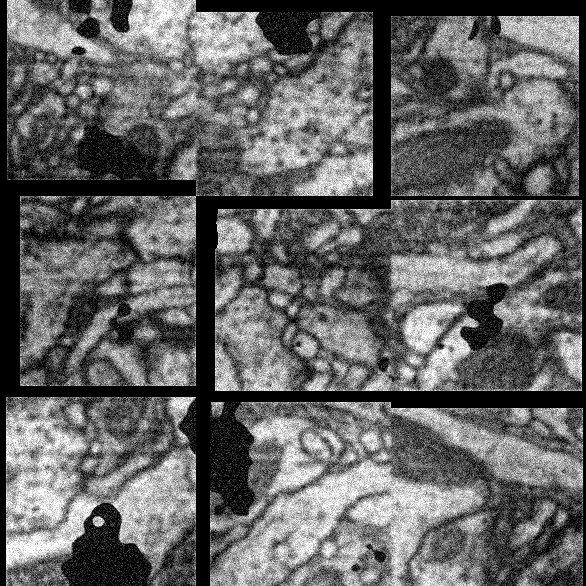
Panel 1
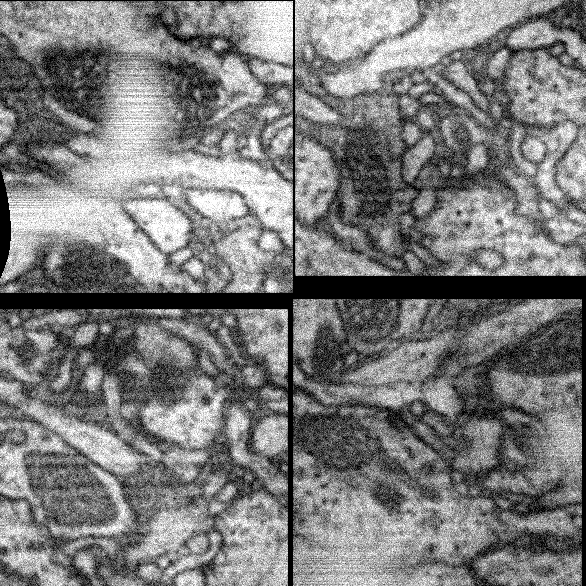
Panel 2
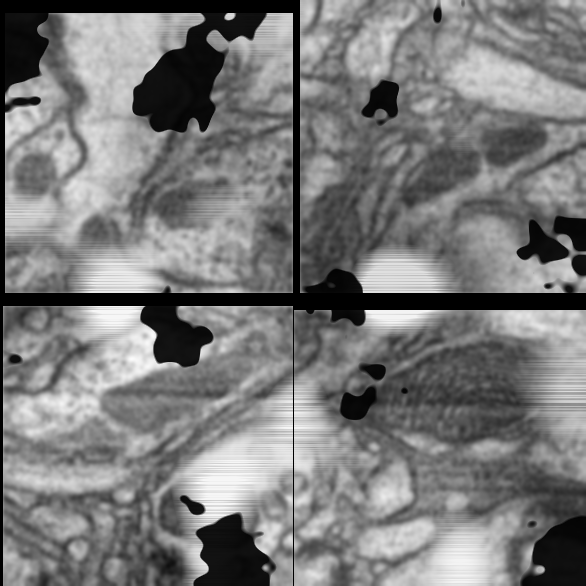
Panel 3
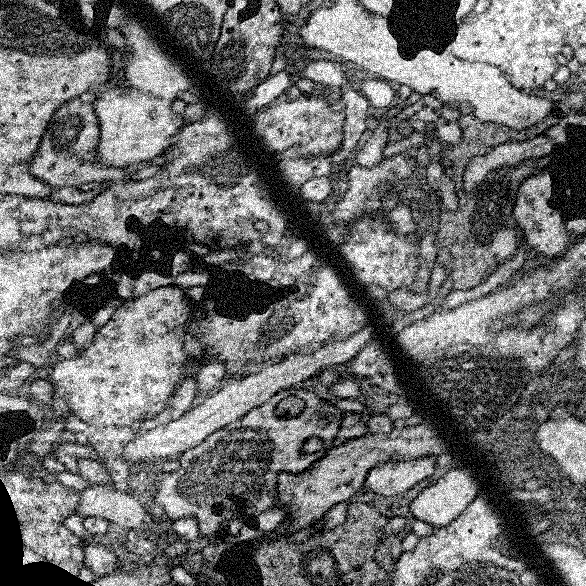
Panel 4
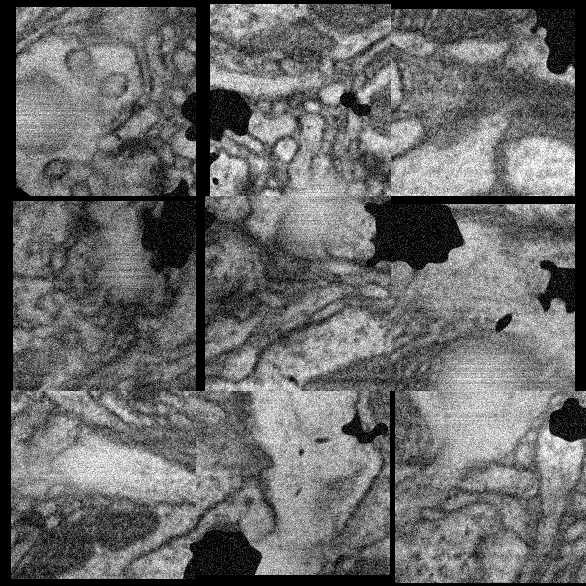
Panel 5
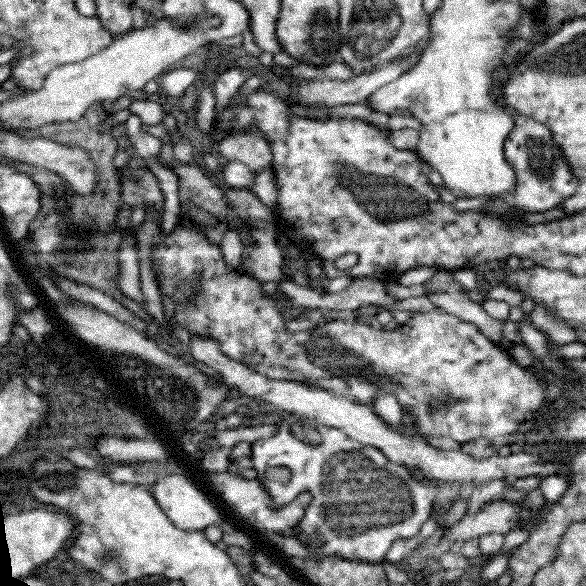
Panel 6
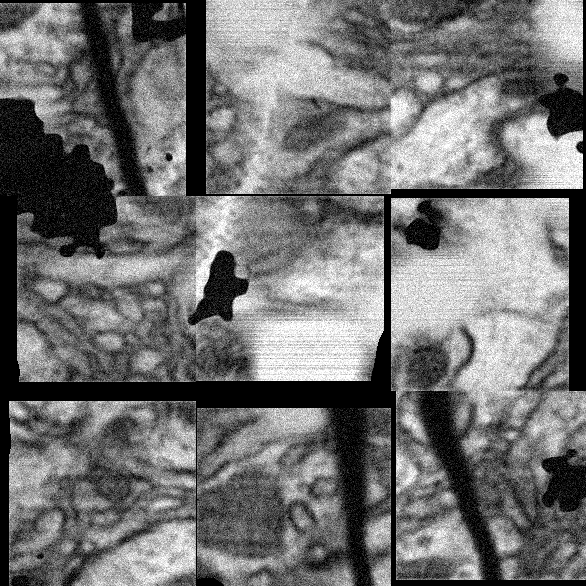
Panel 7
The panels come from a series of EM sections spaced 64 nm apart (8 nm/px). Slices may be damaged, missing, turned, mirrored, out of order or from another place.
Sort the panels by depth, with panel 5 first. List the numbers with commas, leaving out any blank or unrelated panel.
5, 3, 7, 6, 4, 2, 1

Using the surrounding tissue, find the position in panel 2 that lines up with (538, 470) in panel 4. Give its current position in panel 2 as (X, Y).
(18, 156)

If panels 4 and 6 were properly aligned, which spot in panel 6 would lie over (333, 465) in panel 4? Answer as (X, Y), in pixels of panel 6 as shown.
(254, 493)

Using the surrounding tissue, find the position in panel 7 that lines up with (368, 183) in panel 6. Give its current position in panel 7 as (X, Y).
(425, 570)

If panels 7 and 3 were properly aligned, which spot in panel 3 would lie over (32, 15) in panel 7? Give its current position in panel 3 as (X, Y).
(223, 212)

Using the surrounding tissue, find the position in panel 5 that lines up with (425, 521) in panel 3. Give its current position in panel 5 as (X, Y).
(412, 122)

